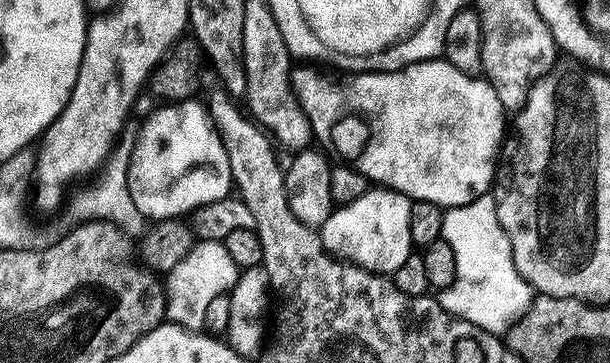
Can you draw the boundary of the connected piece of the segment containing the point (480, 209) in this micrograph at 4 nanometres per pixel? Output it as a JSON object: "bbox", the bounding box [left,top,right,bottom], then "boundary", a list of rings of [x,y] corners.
{"bbox":[437,195,533,335],"boundary":[[[488,195],[478,197],[476,201],[468,205],[456,205],[448,208],[444,212],[442,240],[447,241],[449,247],[453,247],[453,255],[457,255],[457,279],[449,288],[438,294],[437,300],[441,308],[447,313],[453,314],[454,317],[465,319],[469,323],[481,327],[486,333],[503,335],[530,308],[533,290],[527,284],[527,280],[515,270],[511,244],[505,231],[499,225],[495,214],[495,203],[496,198]]]}

